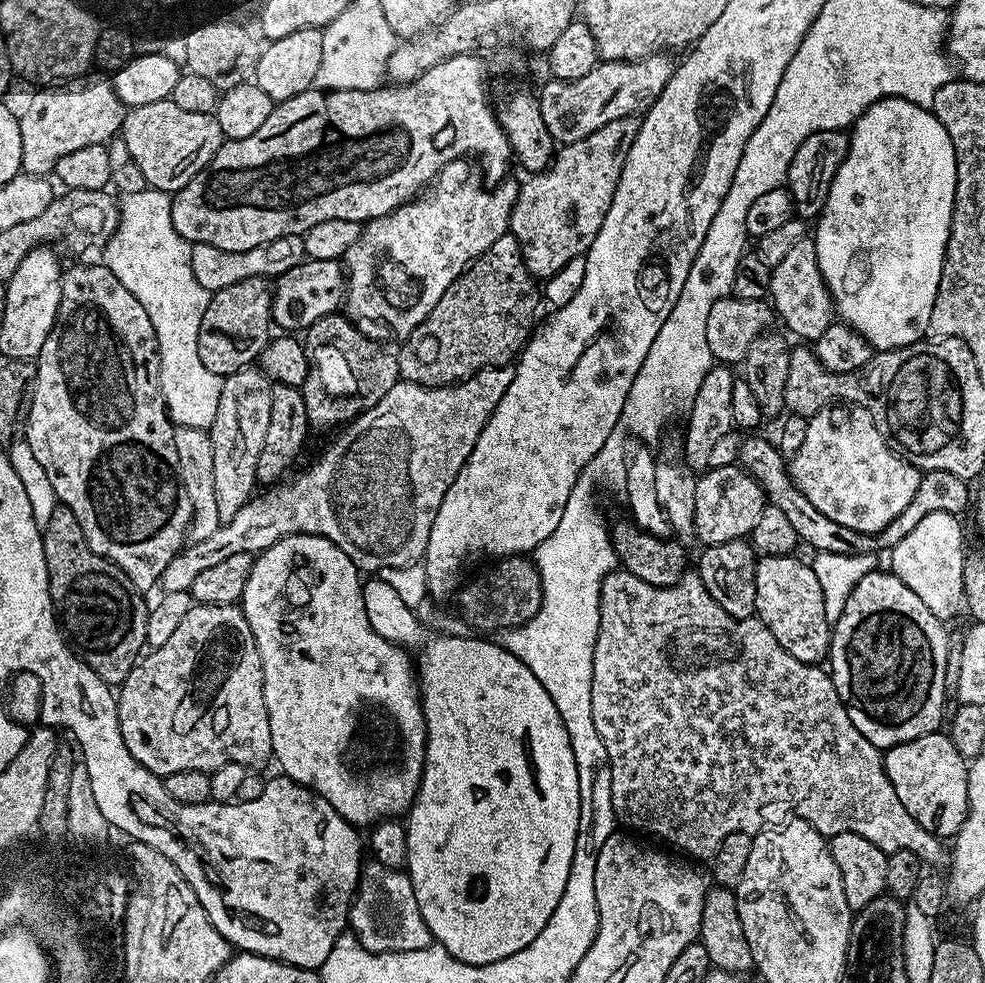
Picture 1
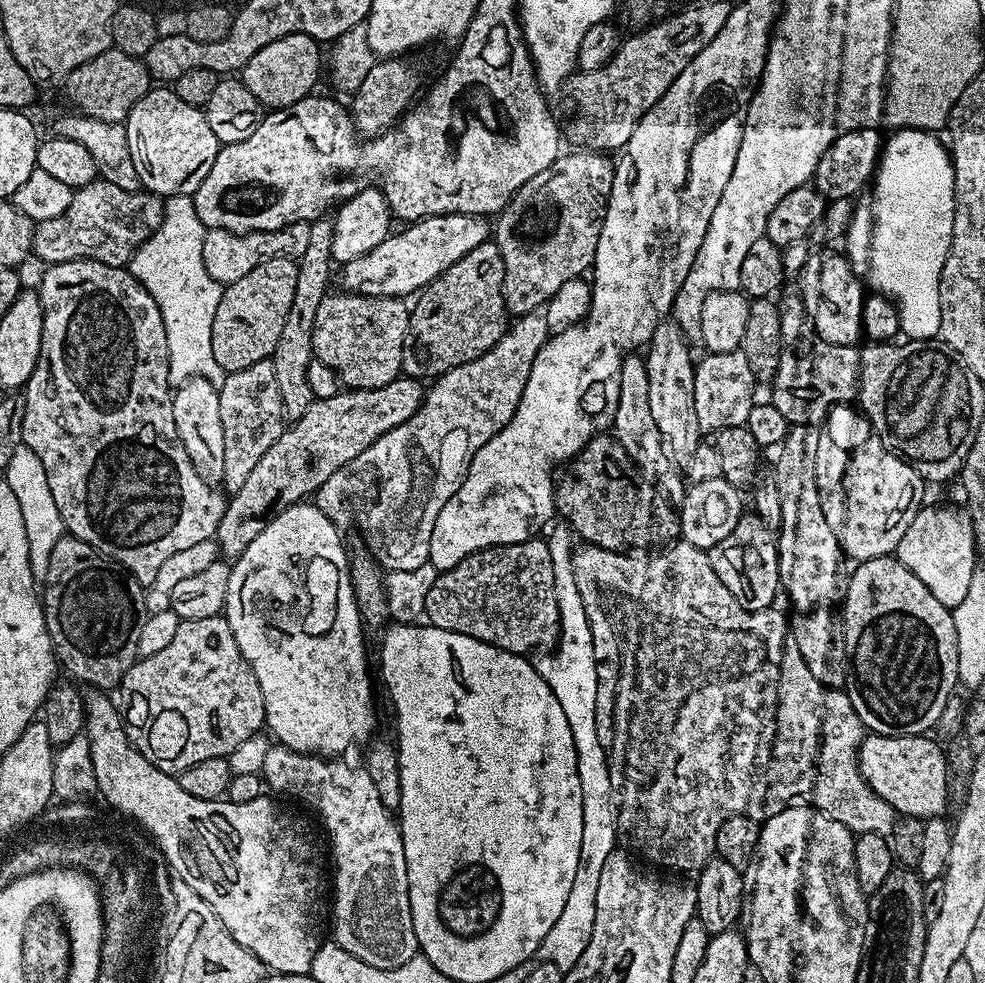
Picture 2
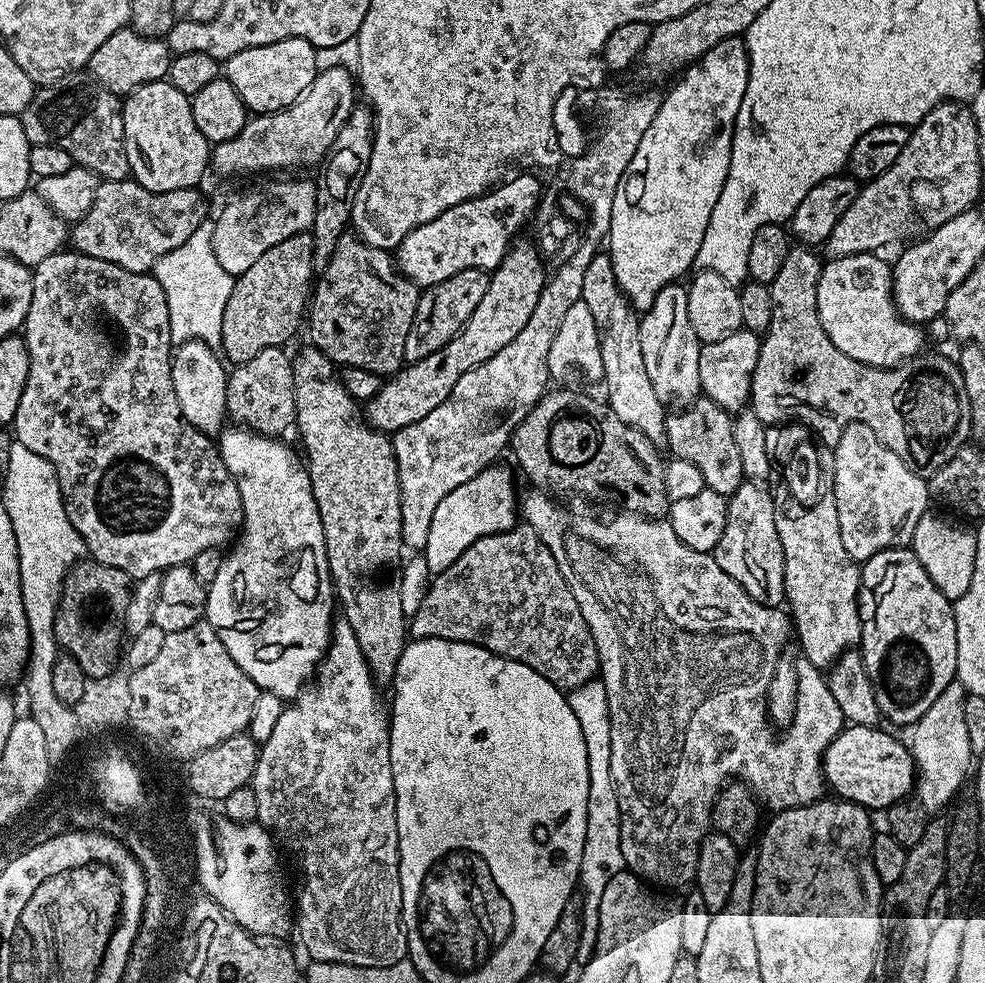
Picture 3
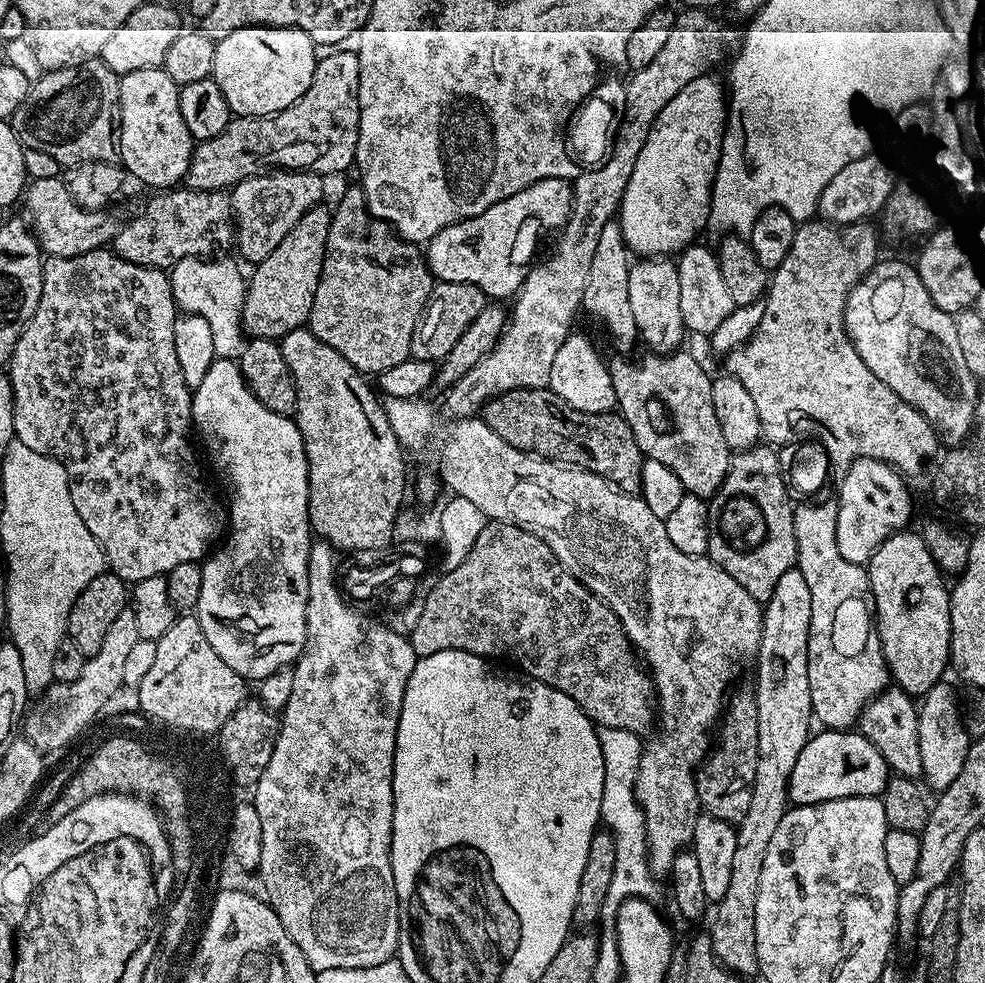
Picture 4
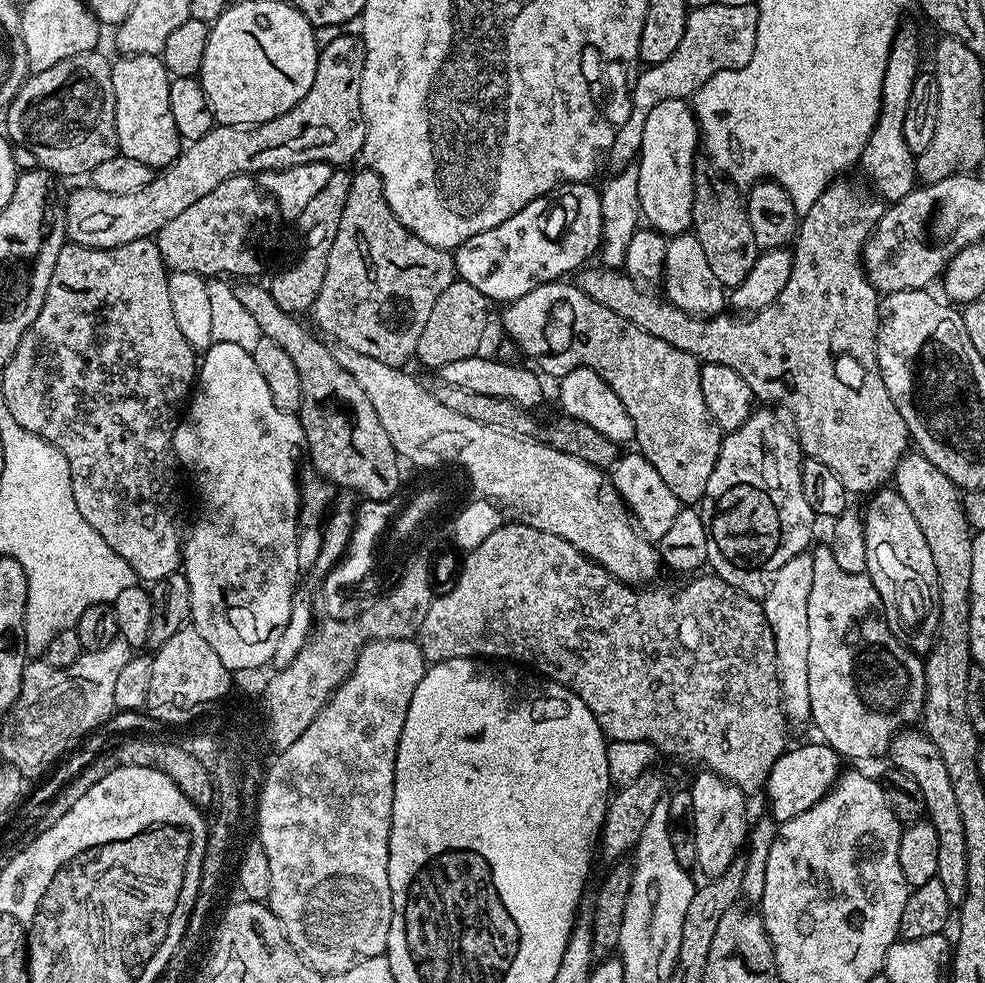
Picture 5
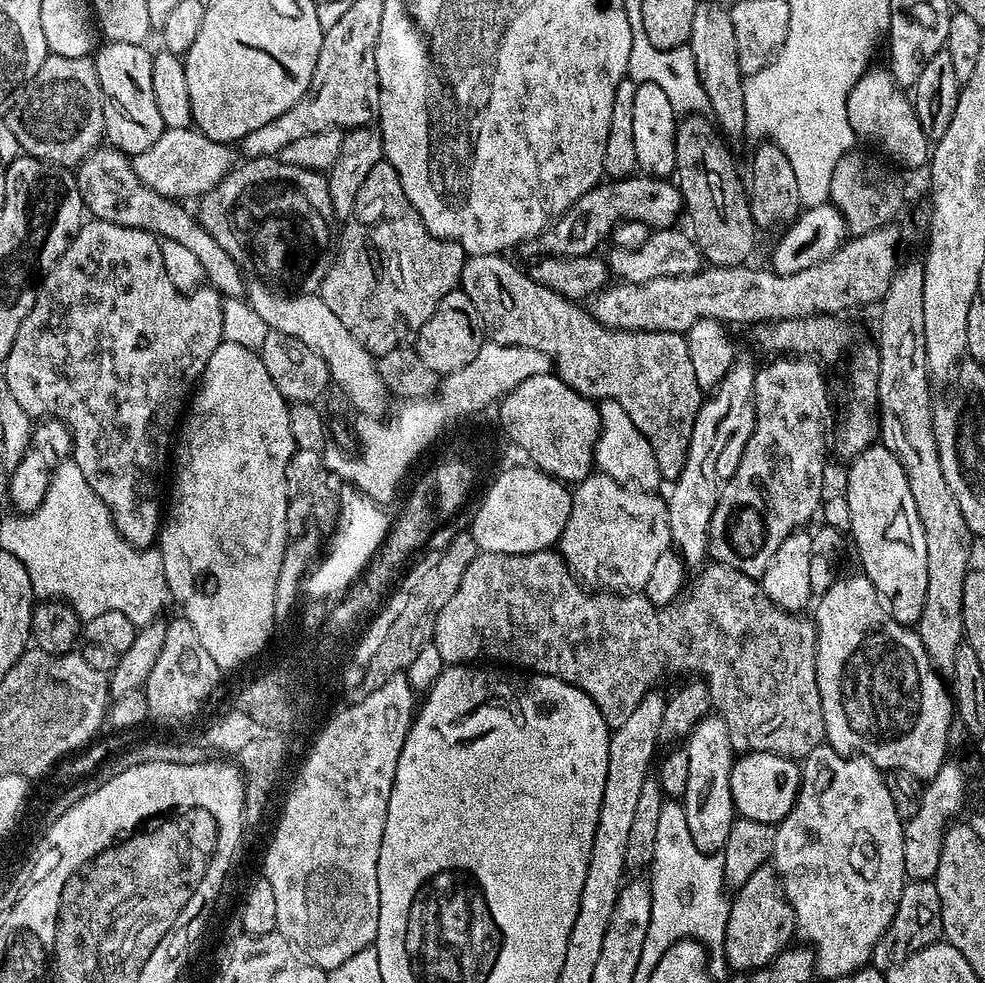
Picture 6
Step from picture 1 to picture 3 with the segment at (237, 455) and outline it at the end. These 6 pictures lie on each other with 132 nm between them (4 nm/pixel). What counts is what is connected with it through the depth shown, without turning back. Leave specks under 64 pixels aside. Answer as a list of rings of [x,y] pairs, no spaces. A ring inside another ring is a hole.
[[[283,347],[267,348],[262,354],[250,358],[250,362],[235,365],[229,371],[228,385],[226,386],[226,412],[232,416],[237,425],[243,426],[253,432],[259,432],[261,436],[279,437],[280,432],[291,429],[296,422],[296,387],[294,386],[294,374],[289,353],[284,353]]]

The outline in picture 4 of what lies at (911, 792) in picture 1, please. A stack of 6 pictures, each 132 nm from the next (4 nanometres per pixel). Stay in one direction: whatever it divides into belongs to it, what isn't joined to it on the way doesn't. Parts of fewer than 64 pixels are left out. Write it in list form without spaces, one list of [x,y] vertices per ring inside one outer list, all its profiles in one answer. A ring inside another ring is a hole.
[[[820,730],[809,736],[806,746],[802,746],[802,754],[798,754],[798,762],[794,762],[788,798],[799,806],[838,798],[880,796],[889,779],[886,758],[858,730]]]

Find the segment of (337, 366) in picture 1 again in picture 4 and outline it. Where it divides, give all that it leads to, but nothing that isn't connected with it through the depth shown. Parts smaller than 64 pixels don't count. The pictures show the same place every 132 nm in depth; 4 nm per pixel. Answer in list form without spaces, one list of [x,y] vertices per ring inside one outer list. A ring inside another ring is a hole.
[[[353,186],[353,188],[345,190],[344,197],[337,204],[334,204],[332,208],[332,221],[330,222],[330,230],[326,238],[326,250],[324,251],[324,265],[318,282],[318,290],[314,290],[314,306],[308,315],[307,327],[311,328],[312,333],[318,338],[322,338],[322,342],[326,342],[326,346],[338,350],[338,354],[342,354],[342,358],[346,358],[346,362],[353,364],[361,374],[369,374],[368,372],[378,374],[382,370],[390,370],[390,366],[398,366],[398,362],[406,362],[411,357],[412,335],[420,315],[422,315],[424,308],[428,304],[428,295],[432,292],[433,283],[434,277],[432,271],[428,268],[425,253],[411,240],[403,240],[402,237],[396,235],[384,220],[371,216],[366,206],[364,189]]]

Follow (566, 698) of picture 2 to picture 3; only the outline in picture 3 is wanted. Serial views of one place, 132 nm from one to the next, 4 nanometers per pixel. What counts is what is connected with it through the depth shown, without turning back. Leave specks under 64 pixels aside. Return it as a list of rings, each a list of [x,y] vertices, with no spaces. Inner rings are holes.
[[[593,678],[581,688],[571,689],[567,693],[568,705],[574,710],[574,718],[578,718],[578,726],[582,726],[582,734],[586,742],[586,762],[590,774],[590,790],[586,802],[586,842],[582,846],[582,862],[580,863],[579,891],[584,891],[584,900],[580,917],[582,918],[582,934],[580,935],[580,956],[587,958],[596,947],[598,934],[598,910],[602,906],[602,890],[610,882],[615,872],[625,871],[622,858],[622,842],[620,841],[620,811],[618,810],[618,794],[614,790],[614,778],[610,774],[610,718],[608,717],[608,699],[603,683]]]

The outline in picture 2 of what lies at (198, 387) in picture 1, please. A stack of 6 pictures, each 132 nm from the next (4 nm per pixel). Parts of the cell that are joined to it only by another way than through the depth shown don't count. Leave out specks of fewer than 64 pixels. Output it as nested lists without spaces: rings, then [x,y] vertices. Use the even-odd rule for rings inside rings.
[[[170,196],[164,200],[164,217],[157,228],[148,235],[136,249],[126,267],[135,280],[148,291],[150,298],[158,306],[162,322],[166,326],[166,346],[168,347],[168,378],[172,382],[183,382],[191,376],[201,376],[214,385],[223,381],[226,373],[214,362],[212,353],[212,323],[214,310],[222,298],[224,288],[202,266],[202,238],[205,226],[194,210],[191,196]]]

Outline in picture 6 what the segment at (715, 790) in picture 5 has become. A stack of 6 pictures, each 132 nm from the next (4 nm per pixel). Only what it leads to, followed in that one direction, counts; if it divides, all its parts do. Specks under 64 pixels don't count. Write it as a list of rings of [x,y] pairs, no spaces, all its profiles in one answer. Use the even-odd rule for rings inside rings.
[[[702,727],[688,744],[687,783],[682,799],[687,830],[690,833],[690,846],[694,846],[694,850],[698,850],[698,854],[705,858],[720,855],[722,846],[726,846],[731,828],[742,819],[735,792],[737,757],[728,744],[723,728],[711,727]]]

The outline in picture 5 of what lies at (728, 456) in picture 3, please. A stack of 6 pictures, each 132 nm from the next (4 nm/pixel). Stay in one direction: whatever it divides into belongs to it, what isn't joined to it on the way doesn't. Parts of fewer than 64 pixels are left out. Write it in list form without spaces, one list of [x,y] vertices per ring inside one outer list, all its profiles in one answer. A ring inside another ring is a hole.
[[[572,282],[539,284],[530,290],[530,294],[522,294],[522,298],[511,301],[505,308],[508,309],[504,312],[504,328],[509,338],[520,344],[521,350],[545,377],[559,378],[575,368],[589,368],[610,385],[614,394],[622,398],[622,406],[626,406],[626,414],[630,414],[630,422],[634,422],[634,444],[640,455],[648,459],[658,474],[662,474],[662,482],[670,486],[674,498],[678,498],[681,505],[699,505],[706,482],[710,482],[710,474],[714,474],[722,439],[720,427],[712,421],[710,410],[706,410],[700,381],[701,361],[670,346],[670,342],[662,342],[662,338],[654,338],[654,334],[646,334],[646,330],[634,326],[634,322],[622,318],[622,314],[614,314],[610,306],[594,302],[594,298],[587,296]]]

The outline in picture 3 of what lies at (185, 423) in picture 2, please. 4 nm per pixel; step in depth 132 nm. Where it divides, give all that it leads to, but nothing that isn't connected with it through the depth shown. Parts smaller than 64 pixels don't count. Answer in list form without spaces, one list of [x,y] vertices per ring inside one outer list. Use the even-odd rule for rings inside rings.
[[[185,340],[172,353],[174,398],[178,398],[178,406],[186,422],[213,438],[219,437],[226,427],[228,374],[229,369],[218,355],[217,349],[206,346],[206,342],[201,340]]]

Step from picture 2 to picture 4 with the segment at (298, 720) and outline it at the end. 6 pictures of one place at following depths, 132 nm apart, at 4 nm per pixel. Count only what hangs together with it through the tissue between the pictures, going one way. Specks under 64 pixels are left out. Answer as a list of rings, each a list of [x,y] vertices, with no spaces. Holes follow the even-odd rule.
[[[219,358],[193,391],[192,422],[199,443],[202,448],[204,443],[209,458],[216,460],[232,491],[230,527],[223,543],[203,561],[202,594],[194,615],[218,658],[239,676],[259,682],[280,668],[295,665],[308,644],[308,563],[314,533],[308,522],[308,459],[302,434],[292,416],[278,414],[258,402],[237,361]]]

